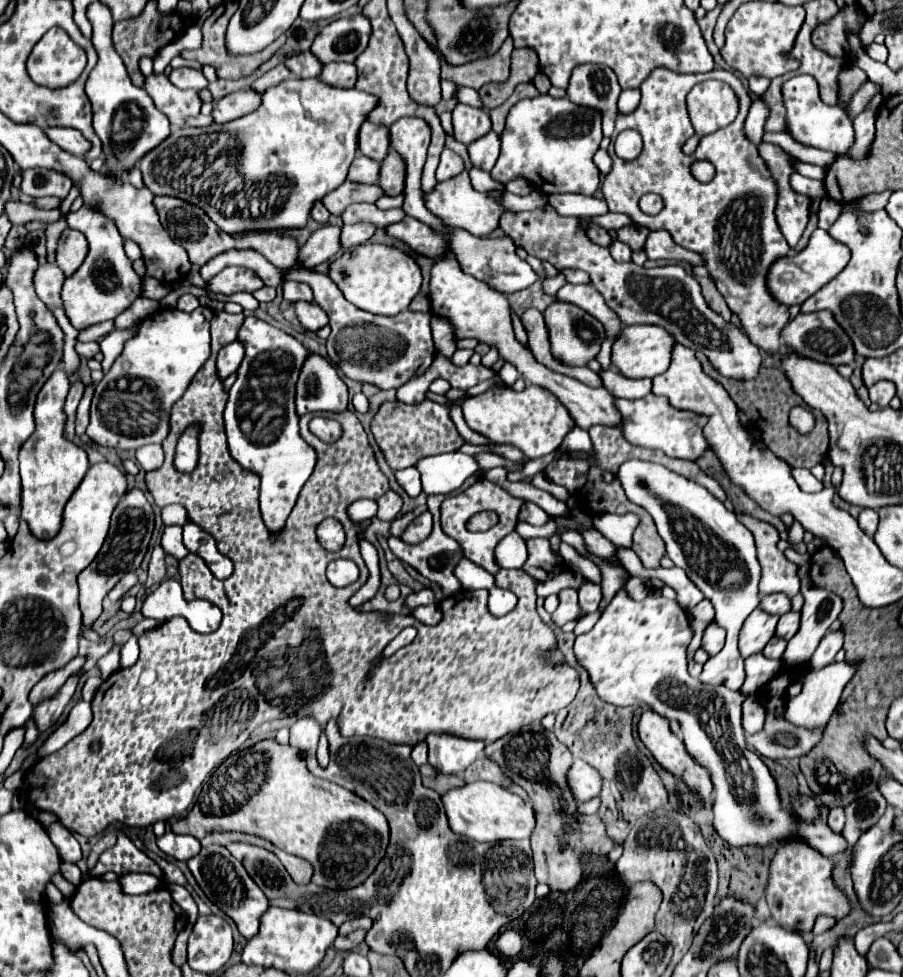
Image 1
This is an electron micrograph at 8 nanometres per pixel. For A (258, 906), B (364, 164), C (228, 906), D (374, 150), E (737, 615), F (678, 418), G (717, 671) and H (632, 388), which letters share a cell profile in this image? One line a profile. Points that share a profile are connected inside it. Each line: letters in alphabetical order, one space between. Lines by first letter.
A C
B
D
E G
F
H

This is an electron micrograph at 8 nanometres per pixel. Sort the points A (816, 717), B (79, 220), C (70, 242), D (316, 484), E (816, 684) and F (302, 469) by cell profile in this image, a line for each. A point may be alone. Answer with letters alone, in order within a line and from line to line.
A E
B
C
D
F

